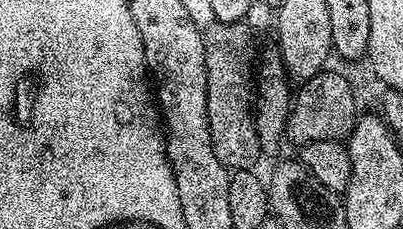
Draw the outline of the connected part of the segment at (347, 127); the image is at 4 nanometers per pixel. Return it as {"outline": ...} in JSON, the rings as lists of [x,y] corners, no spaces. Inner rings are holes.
{"outline":[[[325,71],[295,90],[292,108],[288,110],[286,137],[289,142],[296,141],[297,146],[314,143],[318,139],[344,141],[354,131],[357,116],[356,93],[351,83],[340,73]]]}

